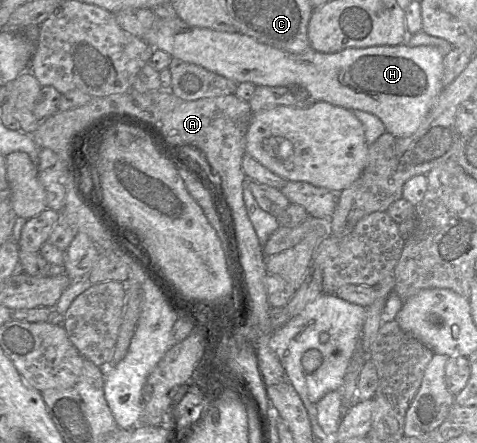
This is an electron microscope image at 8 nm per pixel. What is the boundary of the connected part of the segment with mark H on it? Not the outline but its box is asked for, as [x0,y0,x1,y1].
[144,17,445,137]

